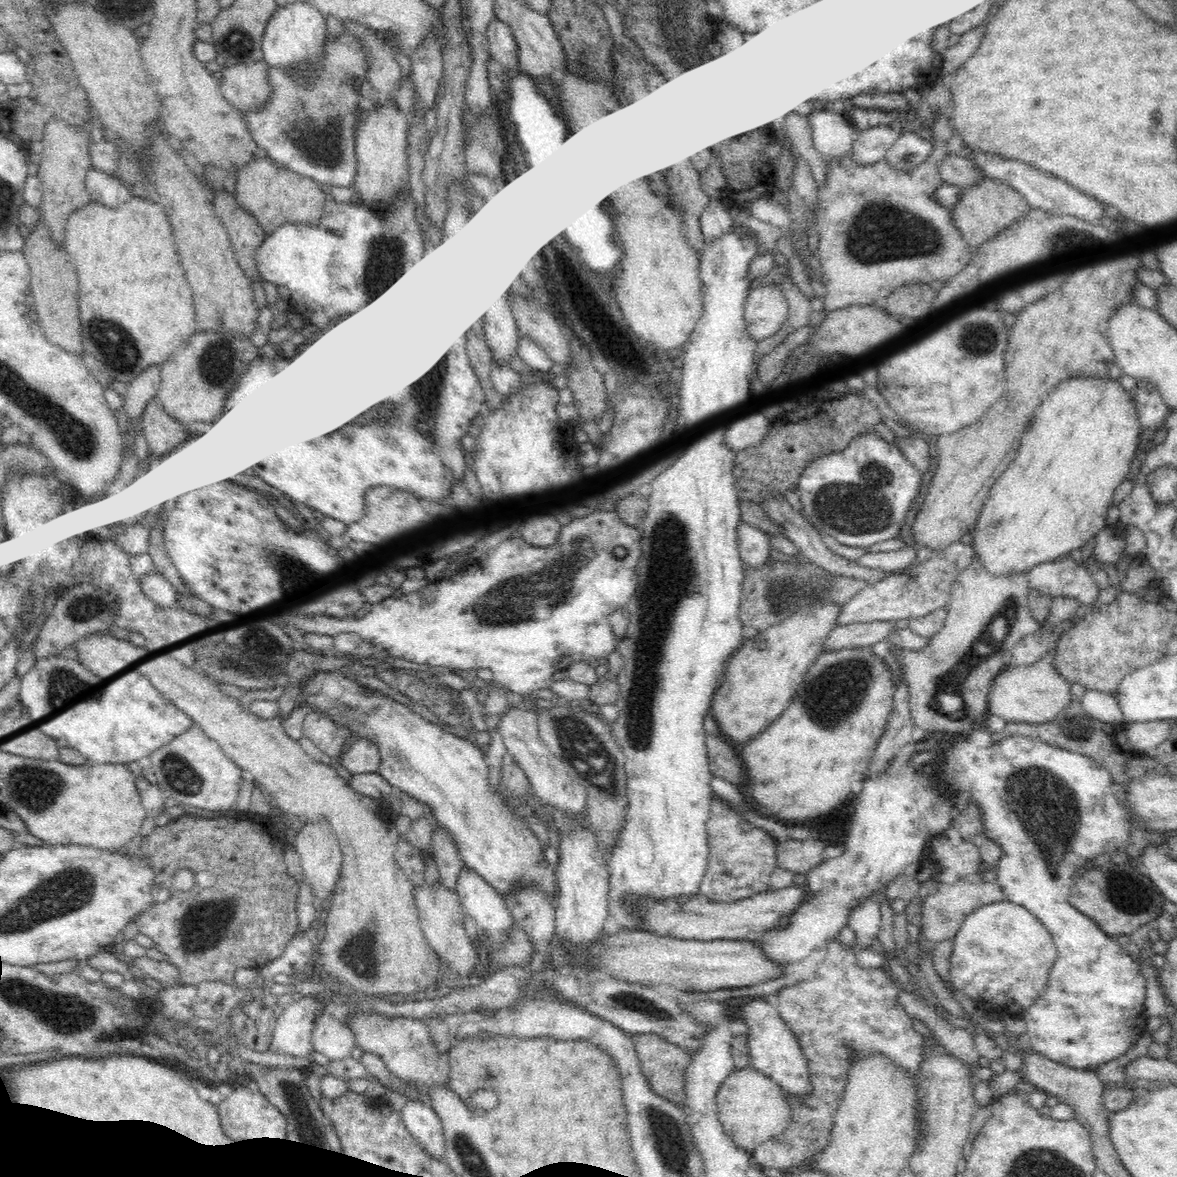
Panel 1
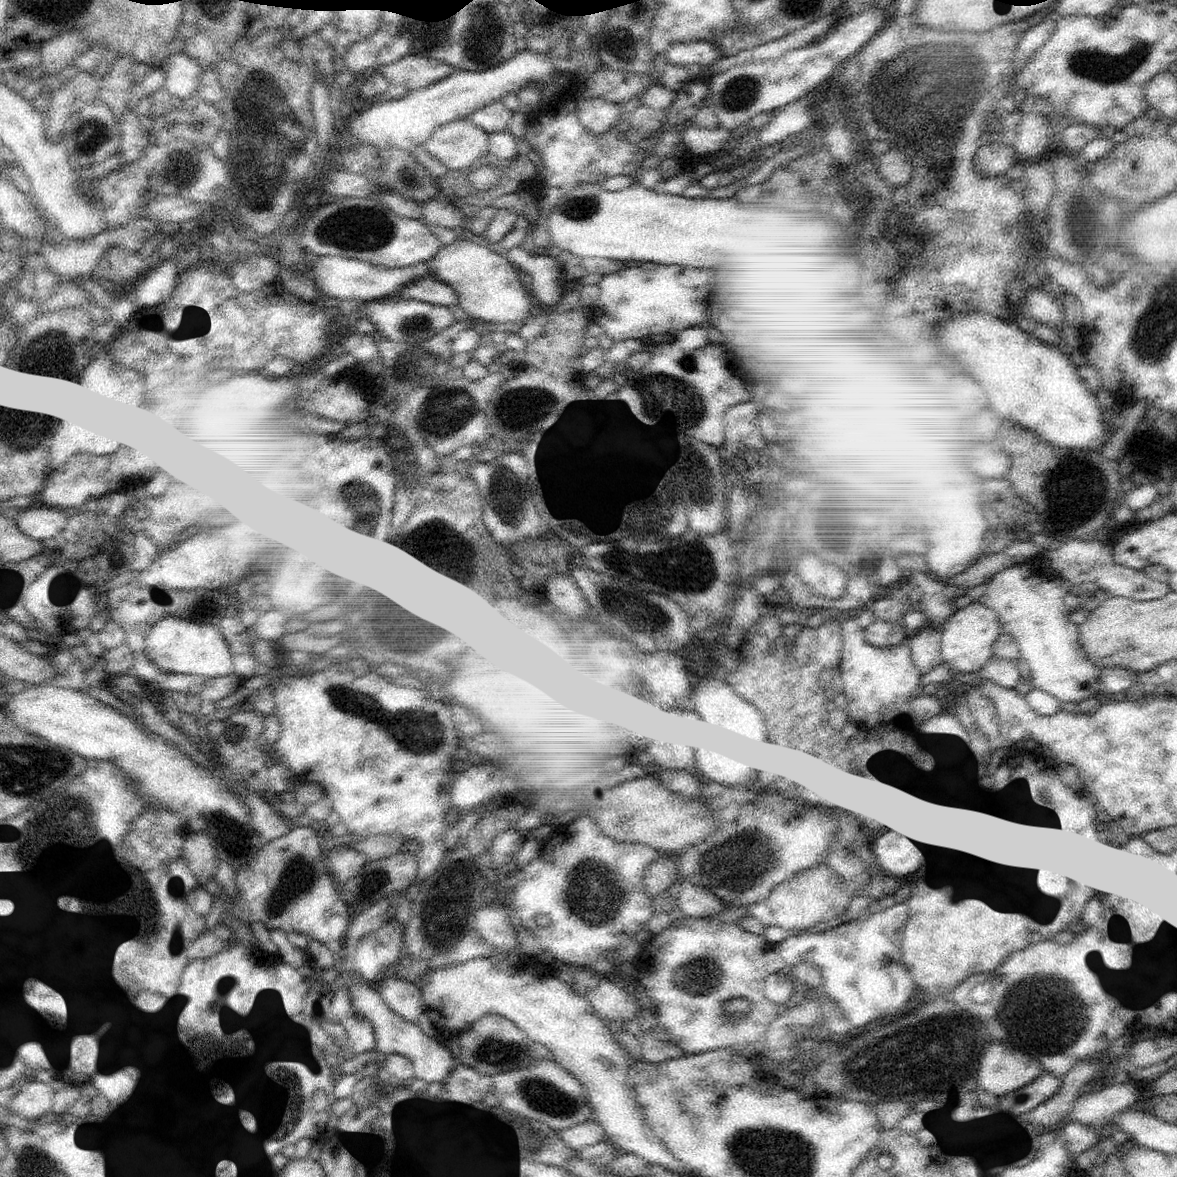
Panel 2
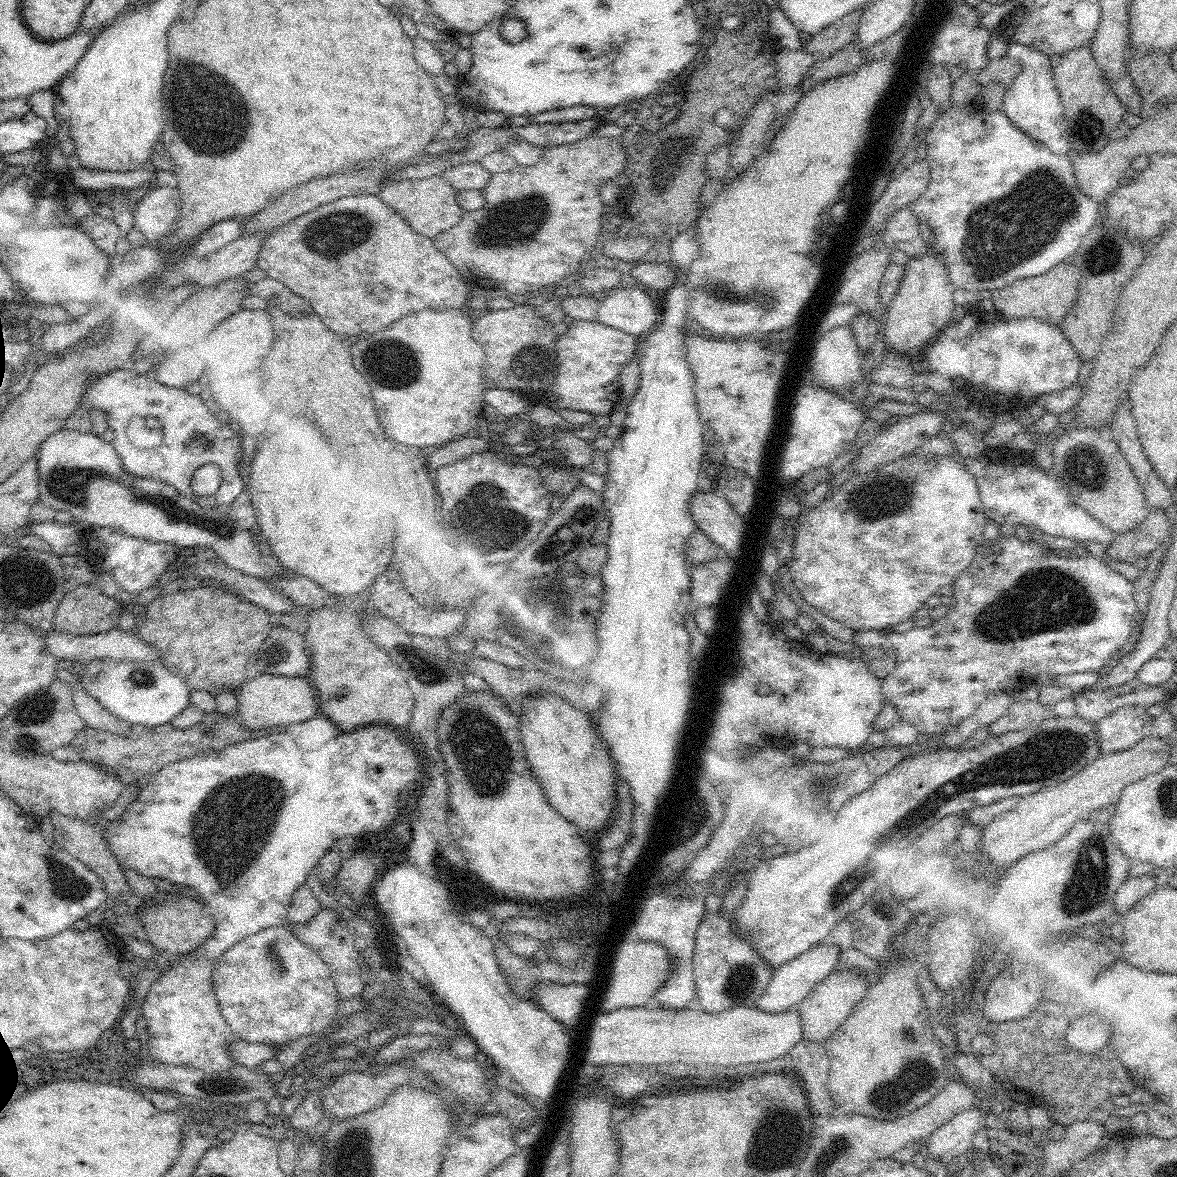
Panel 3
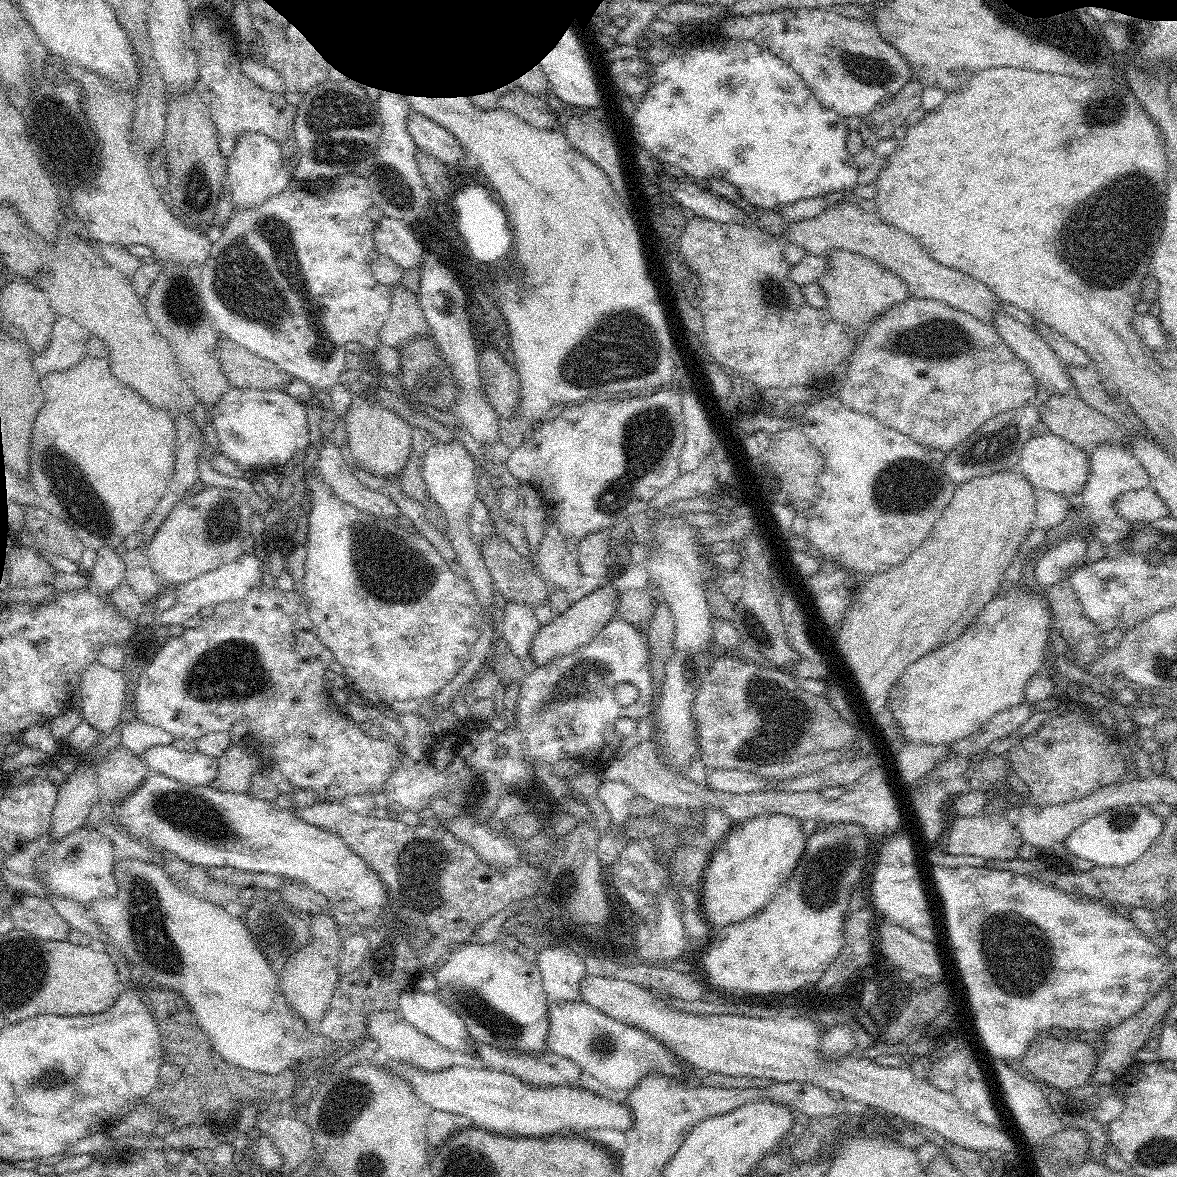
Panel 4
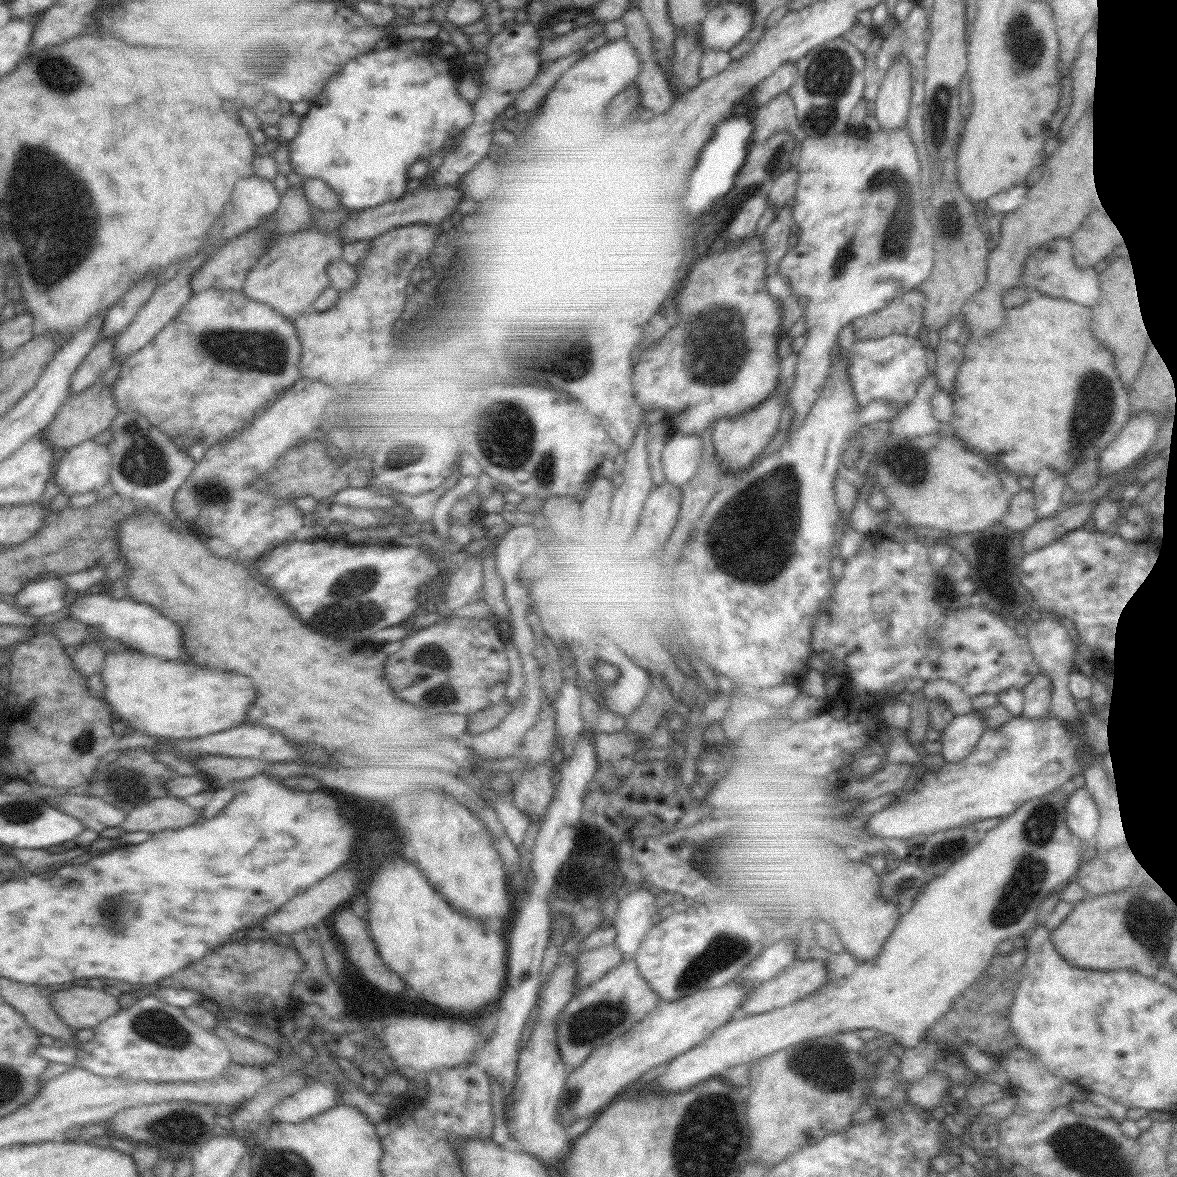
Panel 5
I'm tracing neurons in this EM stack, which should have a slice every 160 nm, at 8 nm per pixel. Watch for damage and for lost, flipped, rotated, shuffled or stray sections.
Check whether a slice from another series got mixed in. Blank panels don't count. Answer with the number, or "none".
2

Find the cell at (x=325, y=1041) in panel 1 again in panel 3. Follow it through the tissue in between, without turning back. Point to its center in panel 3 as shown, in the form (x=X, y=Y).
(x=956, y=1137)

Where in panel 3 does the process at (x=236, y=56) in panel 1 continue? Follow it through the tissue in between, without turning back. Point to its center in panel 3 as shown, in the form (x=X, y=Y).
(x=1091, y=108)

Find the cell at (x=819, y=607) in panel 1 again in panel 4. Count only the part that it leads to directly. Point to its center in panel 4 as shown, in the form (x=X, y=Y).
(x=743, y=872)

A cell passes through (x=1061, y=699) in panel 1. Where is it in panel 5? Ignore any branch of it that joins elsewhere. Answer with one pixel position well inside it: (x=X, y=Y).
(x=166, y=813)

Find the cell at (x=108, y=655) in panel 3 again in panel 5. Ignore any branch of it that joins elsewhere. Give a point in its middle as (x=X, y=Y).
(x=97, y=815)

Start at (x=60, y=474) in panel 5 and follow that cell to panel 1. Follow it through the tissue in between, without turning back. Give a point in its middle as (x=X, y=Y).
(x=1145, y=346)

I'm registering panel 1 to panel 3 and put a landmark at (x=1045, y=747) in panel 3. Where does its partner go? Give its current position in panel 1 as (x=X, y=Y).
(x=218, y=648)

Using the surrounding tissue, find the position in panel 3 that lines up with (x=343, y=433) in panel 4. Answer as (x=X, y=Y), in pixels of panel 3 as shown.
(x=950, y=350)

